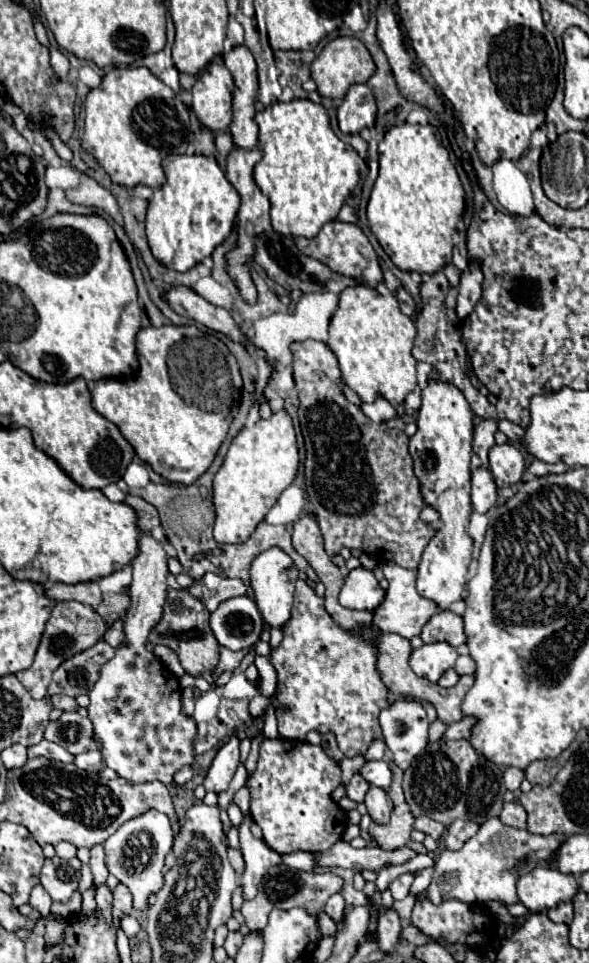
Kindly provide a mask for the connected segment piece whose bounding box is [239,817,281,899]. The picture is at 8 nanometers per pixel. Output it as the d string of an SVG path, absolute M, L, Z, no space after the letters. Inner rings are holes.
M245 817L243 825L239 827L239 839L241 839L241 851L245 857L245 871L241 875L241 887L243 887L243 899L253 899L257 895L257 885L261 883L261 877L265 877L267 869L281 863L281 855L277 859L277 853L269 849L263 839L257 839L249 831L251 817Z

